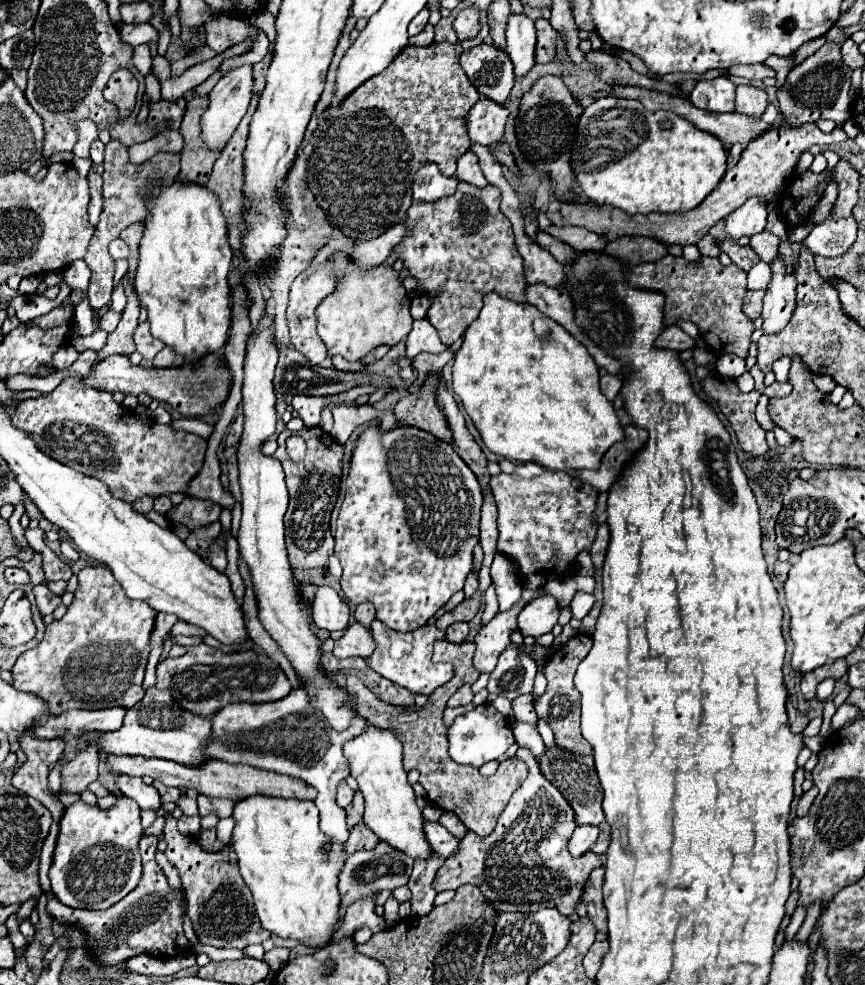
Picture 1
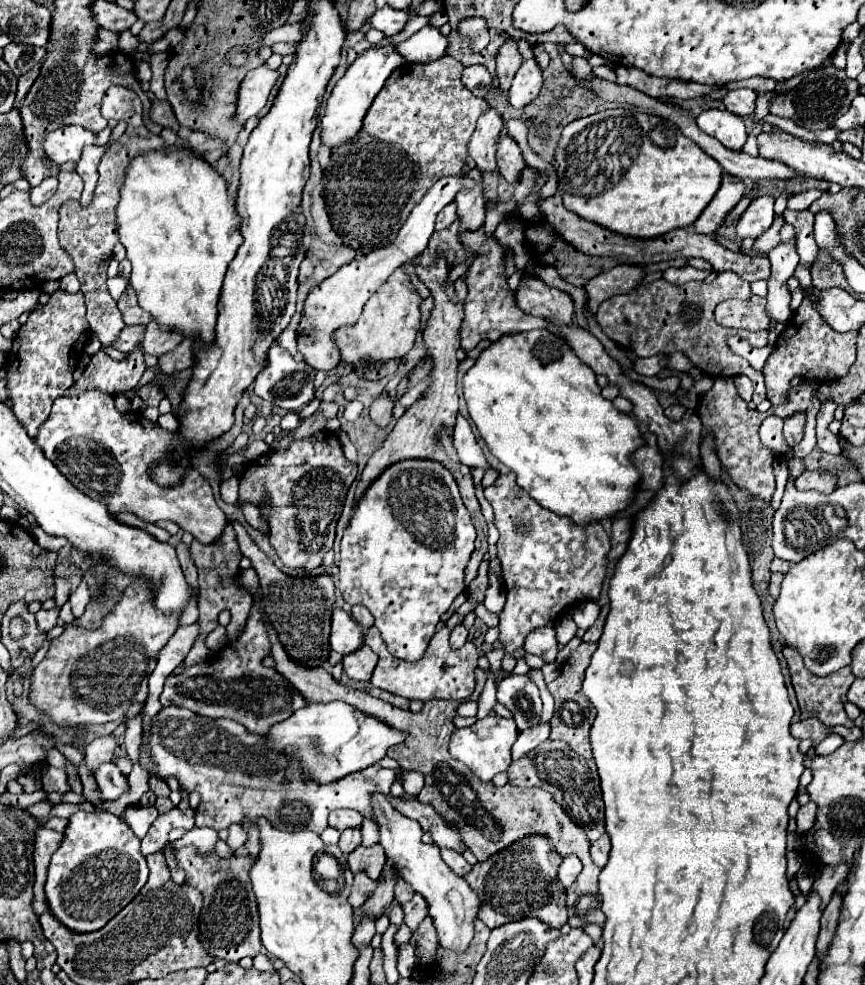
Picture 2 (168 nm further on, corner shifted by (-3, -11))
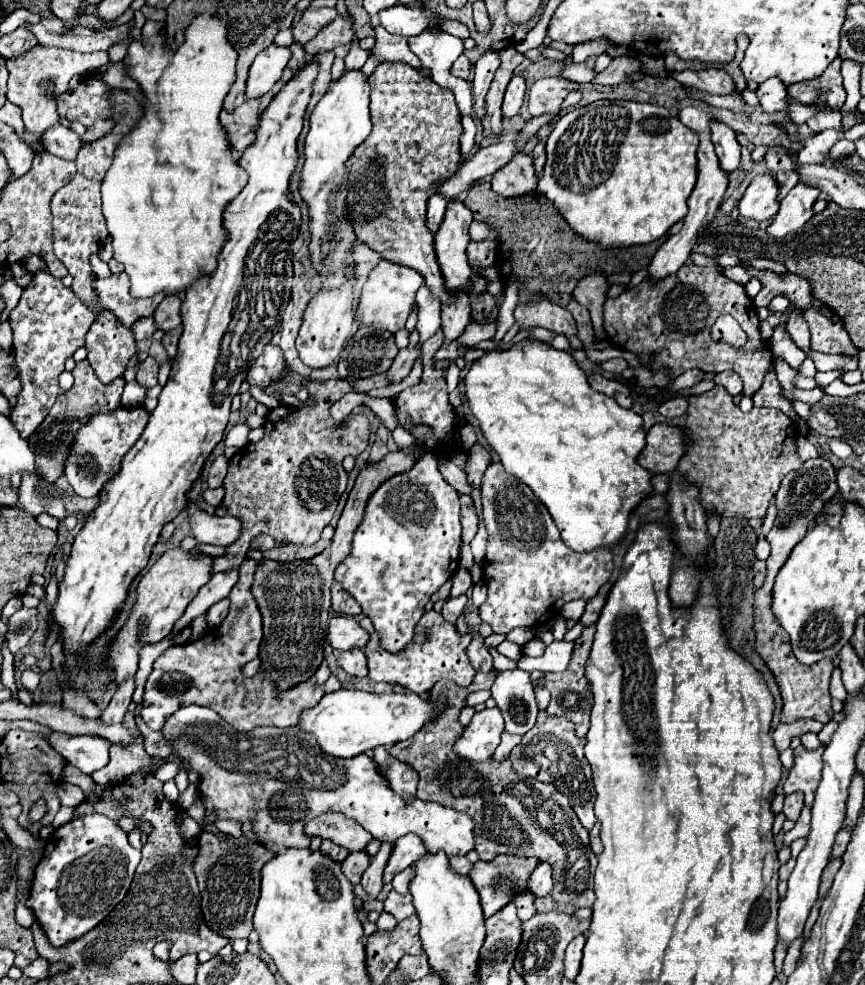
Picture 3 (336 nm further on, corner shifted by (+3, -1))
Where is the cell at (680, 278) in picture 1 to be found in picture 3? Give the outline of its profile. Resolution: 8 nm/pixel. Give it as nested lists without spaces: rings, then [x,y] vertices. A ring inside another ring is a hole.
[[[684,265],[670,277],[660,281],[646,277],[640,285],[626,289],[620,297],[606,299],[604,329],[616,347],[634,351],[644,359],[650,353],[656,353],[652,371],[658,371],[658,367],[670,367],[672,375],[680,375],[686,369],[702,369],[704,373],[732,369],[744,381],[742,395],[752,397],[760,389],[770,363],[770,351],[760,339],[760,321],[752,319],[752,311],[754,303],[746,295],[742,283],[728,279],[714,267]],[[722,313],[732,315],[746,331],[748,343],[744,349],[734,349],[712,341],[710,327]]]

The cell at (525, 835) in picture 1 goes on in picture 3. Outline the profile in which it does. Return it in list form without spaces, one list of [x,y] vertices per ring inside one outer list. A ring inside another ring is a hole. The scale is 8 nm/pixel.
[[[500,855],[494,857],[492,861],[476,861],[472,871],[470,871],[470,879],[480,895],[482,901],[482,909],[484,909],[484,917],[492,917],[496,911],[500,911],[504,905],[512,903],[512,899],[516,895],[528,893],[528,877],[532,875],[532,869],[536,869],[536,865],[540,865],[540,861],[536,857],[518,857],[518,855]]]

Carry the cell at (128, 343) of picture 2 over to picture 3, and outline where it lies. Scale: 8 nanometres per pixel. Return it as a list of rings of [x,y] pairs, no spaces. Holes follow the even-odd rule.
[[[140,317],[140,321],[136,321],[136,325],[132,325],[132,335],[134,335],[136,341],[152,337],[154,331],[156,331],[156,327],[154,327],[152,317]]]

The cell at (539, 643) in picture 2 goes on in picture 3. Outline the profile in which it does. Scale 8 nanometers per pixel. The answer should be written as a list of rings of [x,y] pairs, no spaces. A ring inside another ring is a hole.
[[[534,637],[534,639],[530,639],[524,647],[522,647],[522,651],[526,653],[526,655],[530,655],[530,657],[540,657],[542,653],[544,653],[544,643],[542,643],[542,639],[538,639],[538,637]]]

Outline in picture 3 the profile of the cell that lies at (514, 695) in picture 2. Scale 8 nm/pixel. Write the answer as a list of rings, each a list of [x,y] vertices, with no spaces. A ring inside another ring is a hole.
[[[520,669],[502,671],[496,677],[490,691],[496,705],[502,709],[508,733],[524,735],[534,727],[538,705],[536,705],[530,673]]]

